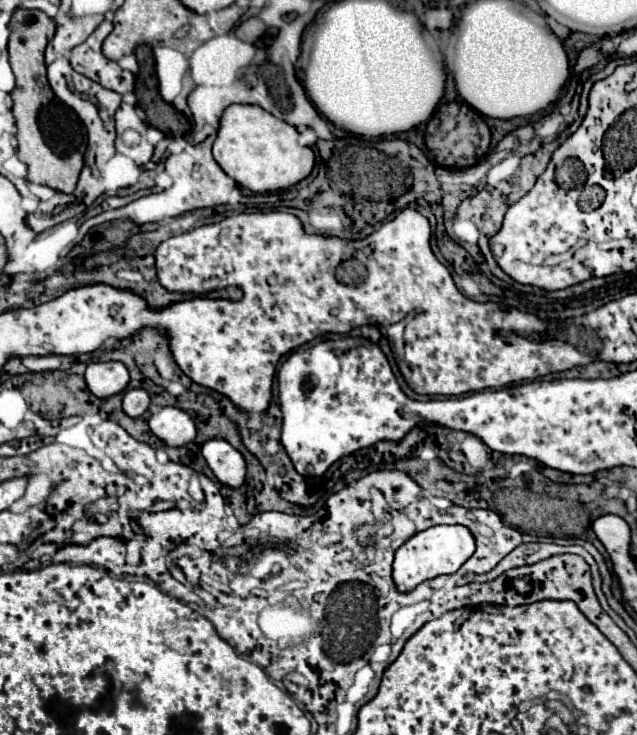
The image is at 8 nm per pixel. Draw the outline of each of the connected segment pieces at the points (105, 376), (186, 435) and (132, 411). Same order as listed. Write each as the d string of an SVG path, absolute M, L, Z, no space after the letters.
M120 361L90 363L86 369L86 385L96 397L110 397L126 389L130 373Z
M162 407L150 417L150 429L170 447L182 447L196 437L194 419L178 407Z
M130 389L124 393L124 411L130 417L140 417L150 405L150 395L146 389Z

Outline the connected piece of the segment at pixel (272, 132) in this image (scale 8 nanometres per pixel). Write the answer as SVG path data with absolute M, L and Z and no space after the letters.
M230 105L222 113L214 159L240 187L256 193L288 189L306 179L314 167L314 151L298 143L298 131L258 105Z

